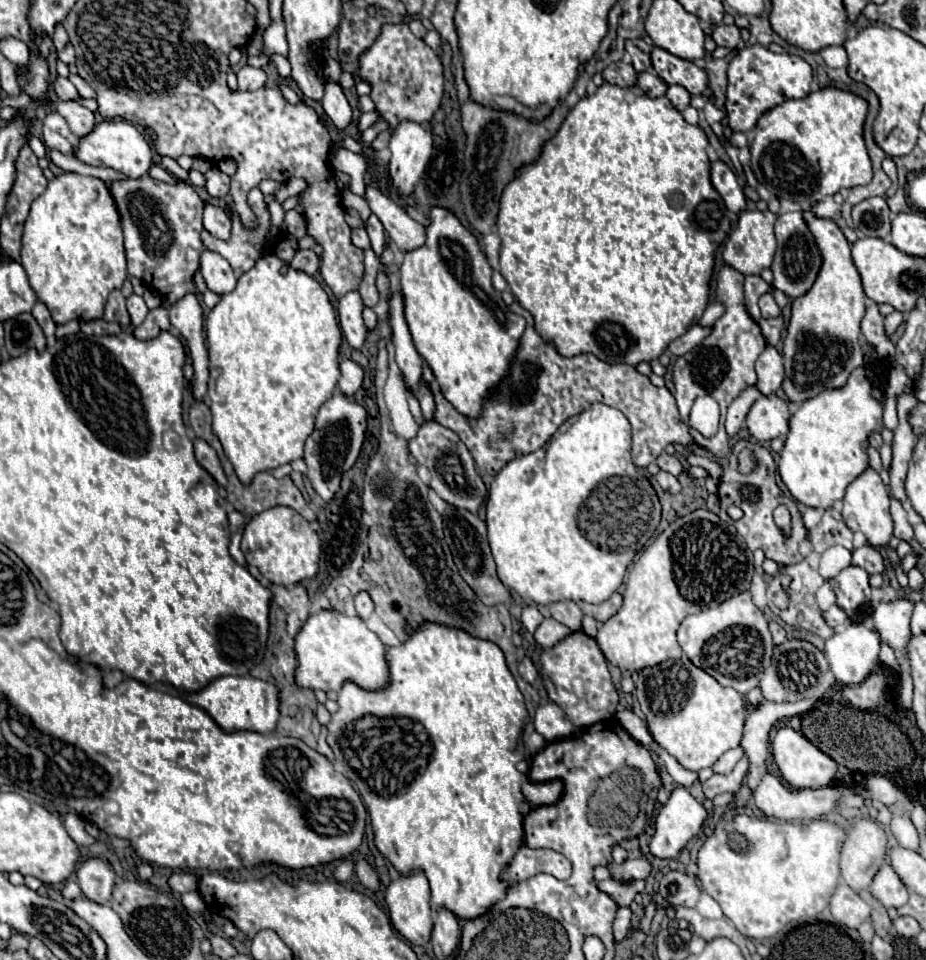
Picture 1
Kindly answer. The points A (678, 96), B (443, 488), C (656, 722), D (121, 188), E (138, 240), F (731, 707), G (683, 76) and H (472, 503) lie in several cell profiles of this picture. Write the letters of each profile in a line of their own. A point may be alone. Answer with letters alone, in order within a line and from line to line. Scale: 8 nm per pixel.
A
B H
C F
D E
G

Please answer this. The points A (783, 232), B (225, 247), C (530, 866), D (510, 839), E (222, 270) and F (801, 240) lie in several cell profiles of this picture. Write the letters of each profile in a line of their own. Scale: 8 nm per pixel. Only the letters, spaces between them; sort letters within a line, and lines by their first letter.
A F
B
C
D
E

